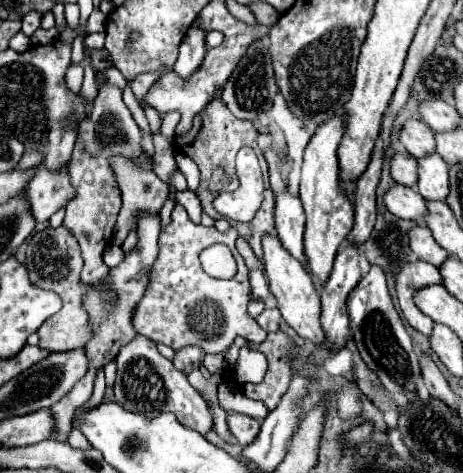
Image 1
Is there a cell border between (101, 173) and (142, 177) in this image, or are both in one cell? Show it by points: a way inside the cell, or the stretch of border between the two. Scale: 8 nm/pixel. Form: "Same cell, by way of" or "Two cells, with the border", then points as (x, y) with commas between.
Two cells, with the border (113, 241), (113, 233), (122, 207), (122, 197), (109, 159), (113, 155), (121, 155), (121, 157), (131, 159), (132, 162)

